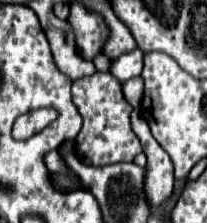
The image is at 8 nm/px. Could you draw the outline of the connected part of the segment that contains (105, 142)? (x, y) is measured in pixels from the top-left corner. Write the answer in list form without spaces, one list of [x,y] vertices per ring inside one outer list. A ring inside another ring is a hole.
[[[93,73],[93,77],[81,77],[73,81],[71,89],[73,105],[83,117],[83,127],[75,137],[75,155],[83,165],[103,167],[121,161],[133,161],[141,153],[141,143],[137,135],[133,135],[129,115],[131,105],[125,101],[121,93],[121,83],[111,73]]]

